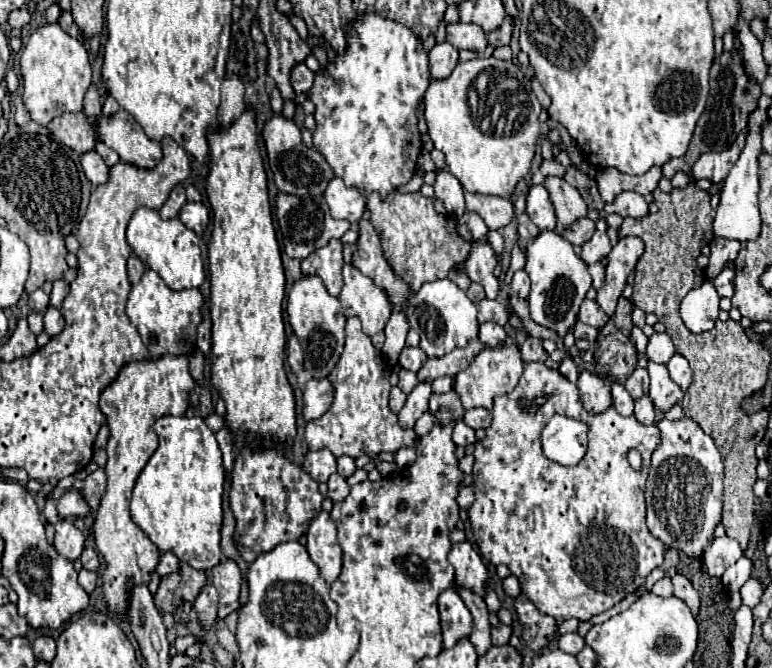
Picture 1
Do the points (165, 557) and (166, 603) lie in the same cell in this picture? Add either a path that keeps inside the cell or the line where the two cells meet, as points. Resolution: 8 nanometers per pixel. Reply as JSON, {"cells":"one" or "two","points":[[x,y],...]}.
{"cells":"two","points":[[161,577],[177,572],[179,568],[179,561]]}

